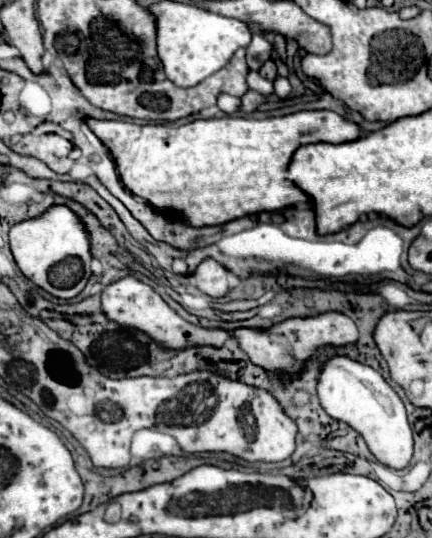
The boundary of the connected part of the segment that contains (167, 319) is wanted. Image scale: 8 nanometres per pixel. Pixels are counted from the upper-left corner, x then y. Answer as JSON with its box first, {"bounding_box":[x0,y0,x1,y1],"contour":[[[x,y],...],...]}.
{"bounding_box":[101,275,229,349],"contour":[[[131,275],[111,283],[101,295],[101,304],[103,312],[110,320],[123,327],[131,327],[147,333],[163,349],[189,349],[189,347],[201,347],[201,345],[223,347],[225,339],[229,337],[229,333],[223,329],[205,329],[201,325],[187,323],[149,285],[137,281]]]}

